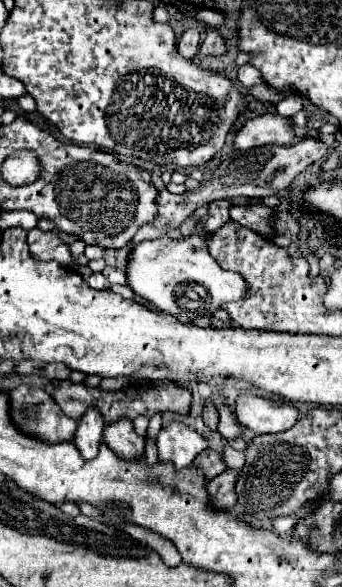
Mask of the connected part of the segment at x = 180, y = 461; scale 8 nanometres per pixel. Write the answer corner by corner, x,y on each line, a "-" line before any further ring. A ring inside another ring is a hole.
172,422
160,430
156,446
160,462
172,462
176,470
182,470
190,466
202,450
206,450
206,440
190,426

